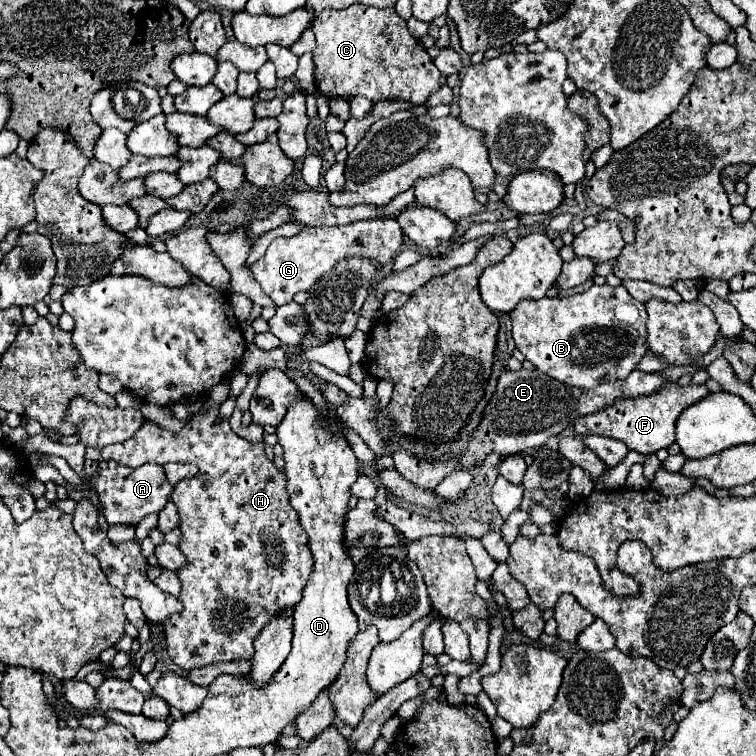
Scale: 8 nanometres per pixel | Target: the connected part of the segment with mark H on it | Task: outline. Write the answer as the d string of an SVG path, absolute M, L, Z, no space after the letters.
M211 406L205 412L193 414L189 422L179 430L171 432L155 422L145 422L141 430L125 440L123 444L111 444L103 450L89 448L85 452L87 460L115 460L129 468L143 466L147 462L167 464L167 462L189 462L199 468L193 480L183 480L173 490L173 502L179 508L181 518L181 542L179 548L187 556L187 566L181 568L181 596L183 612L169 616L163 624L165 642L169 658L185 670L201 668L215 662L231 662L253 656L253 640L259 632L287 608L301 602L303 590L313 574L313 556L307 546L307 536L301 530L297 512L289 504L285 492L285 476L277 466L265 456L263 442L249 442L237 436L229 420L219 420L219 406Z

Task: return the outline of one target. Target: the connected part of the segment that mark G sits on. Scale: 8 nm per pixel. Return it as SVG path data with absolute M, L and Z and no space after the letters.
M361 220L345 226L303 228L293 238L275 238L265 256L251 266L253 278L277 306L293 300L297 292L309 292L315 282L331 272L341 260L361 256L375 262L377 268L389 264L403 242L403 230L397 220Z

